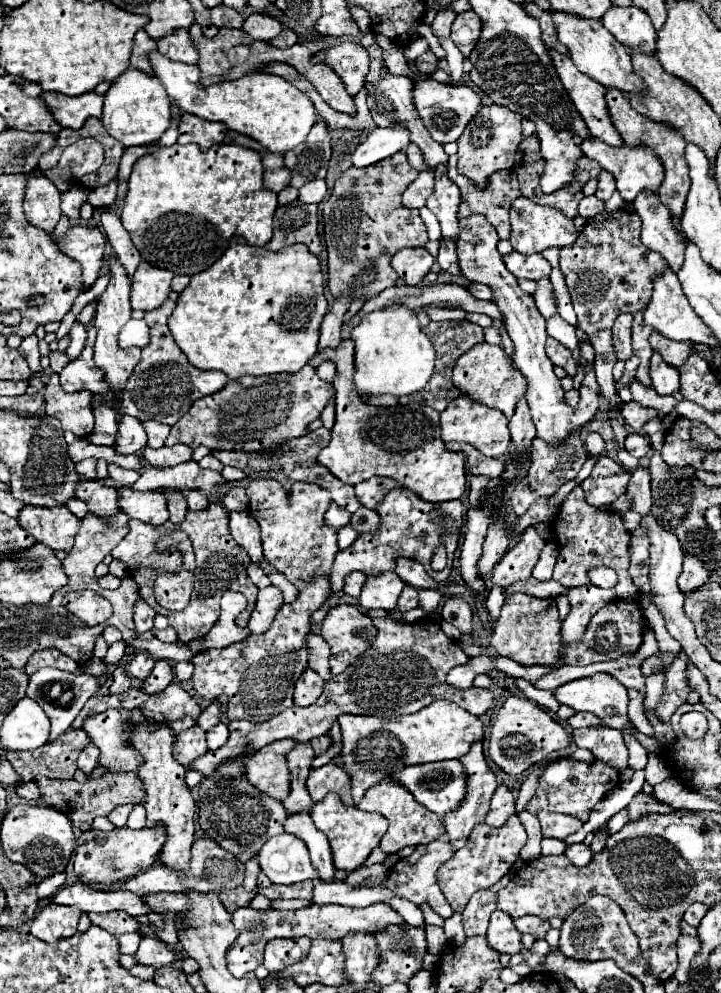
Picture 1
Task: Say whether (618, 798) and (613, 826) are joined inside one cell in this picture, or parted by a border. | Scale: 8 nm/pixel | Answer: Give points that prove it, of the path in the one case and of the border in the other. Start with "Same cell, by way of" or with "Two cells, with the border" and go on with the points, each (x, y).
Two cells, with the border (605, 827), (608, 820), (614, 814), (626, 809)

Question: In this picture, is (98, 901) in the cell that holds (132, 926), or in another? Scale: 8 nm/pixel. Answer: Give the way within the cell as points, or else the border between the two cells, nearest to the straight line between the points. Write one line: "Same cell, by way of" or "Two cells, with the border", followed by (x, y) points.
Two cells, with the border (88, 915), (94, 912), (106, 913), (111, 911), (124, 911), (127, 912), (130, 916), (134, 917)

